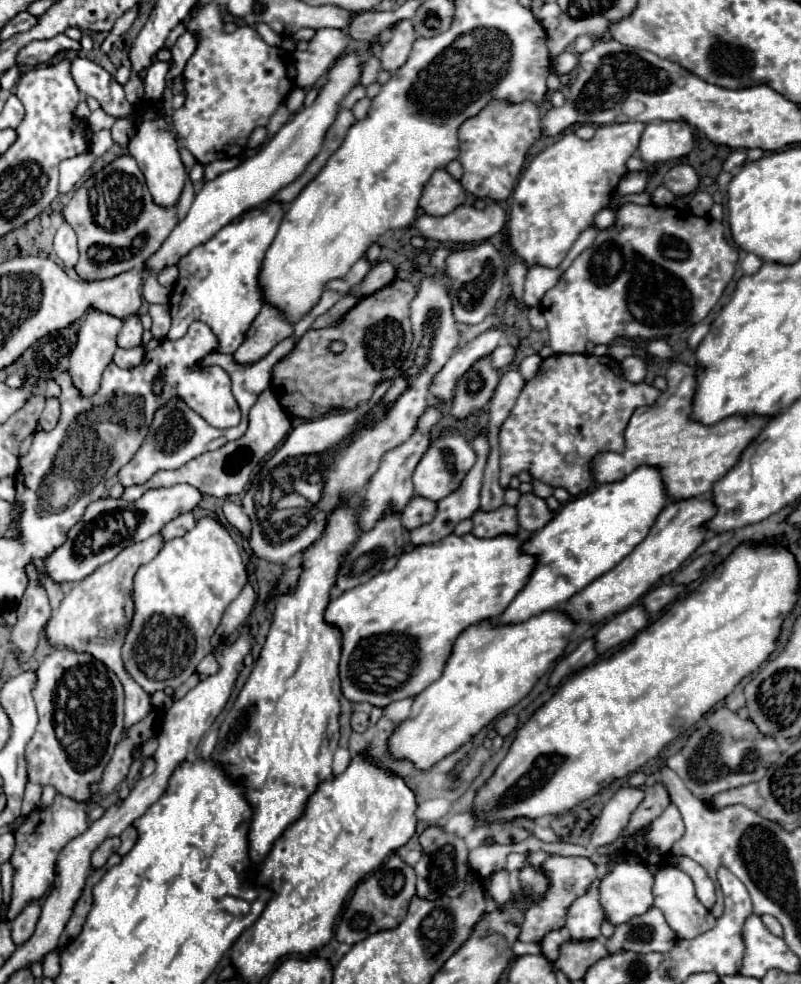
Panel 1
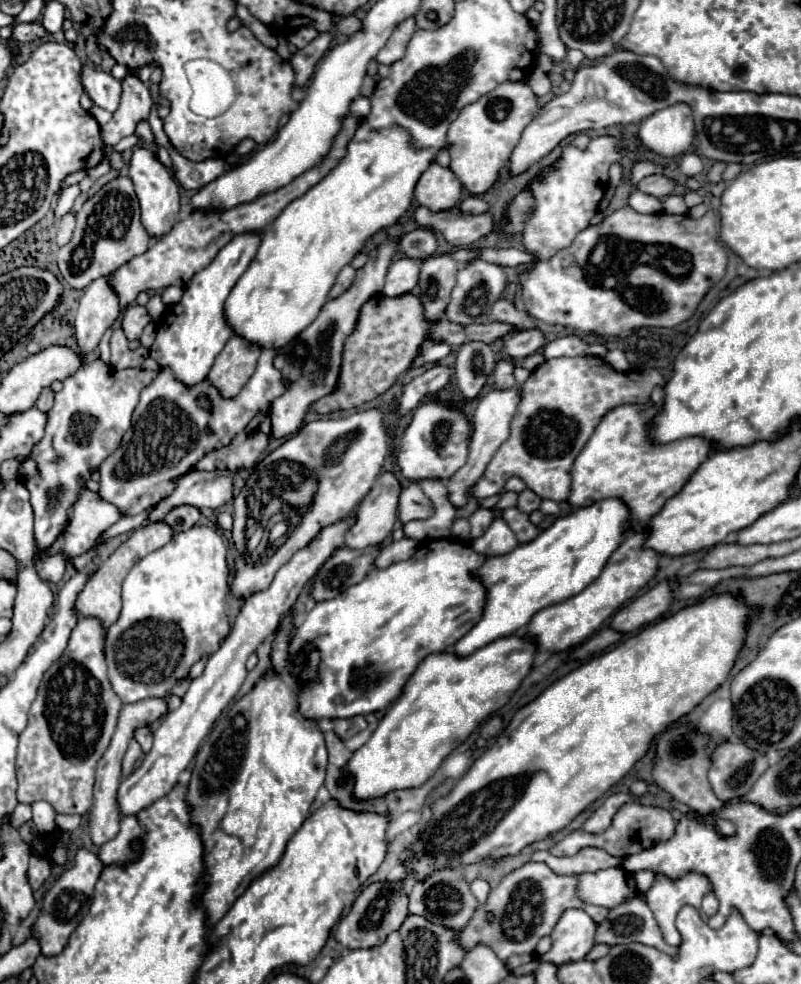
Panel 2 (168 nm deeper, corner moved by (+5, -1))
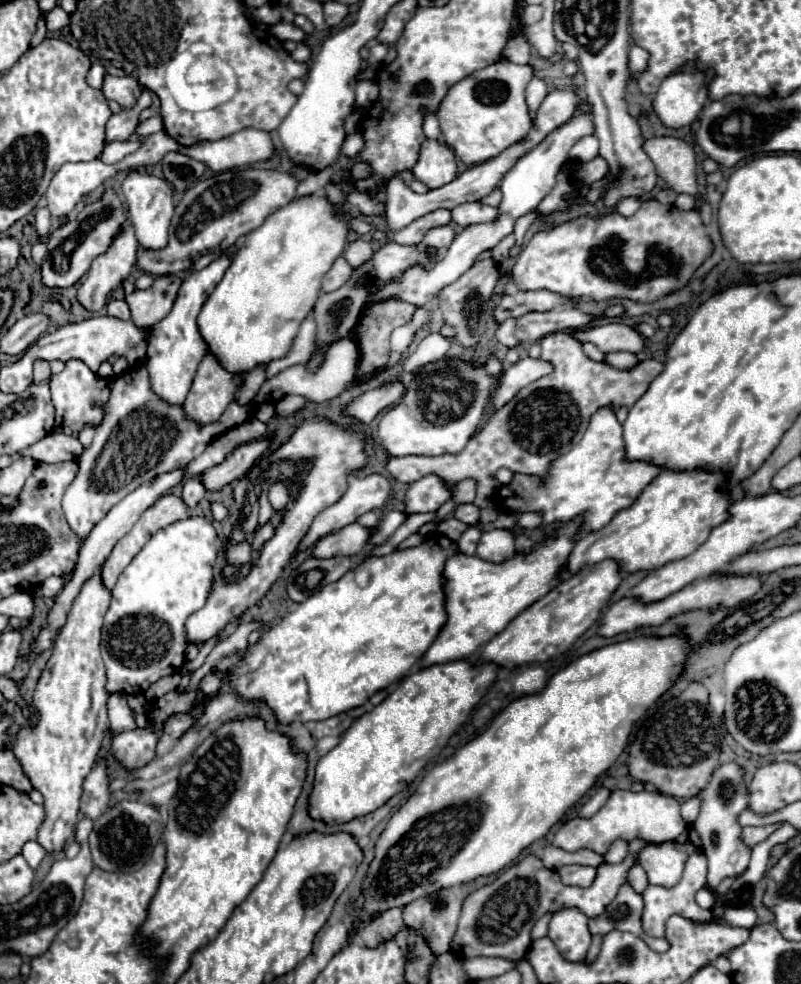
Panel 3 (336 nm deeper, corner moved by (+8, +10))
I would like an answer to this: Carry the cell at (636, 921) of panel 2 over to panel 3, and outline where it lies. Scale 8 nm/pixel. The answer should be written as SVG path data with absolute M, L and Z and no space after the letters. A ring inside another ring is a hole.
M628 884L620 886L616 900L610 904L608 912L600 918L588 920L588 928L592 934L604 936L610 930L624 930L632 932L634 936L642 938L652 950L656 952L666 952L668 944L664 938L650 938L642 930L642 908L644 900L640 894L636 894Z

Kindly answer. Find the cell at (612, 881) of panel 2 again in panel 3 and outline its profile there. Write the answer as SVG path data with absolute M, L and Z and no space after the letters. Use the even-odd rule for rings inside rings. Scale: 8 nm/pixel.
M562 866L556 872L558 872L562 884L582 886L582 888L588 888L596 876L596 868L592 868L592 866Z

